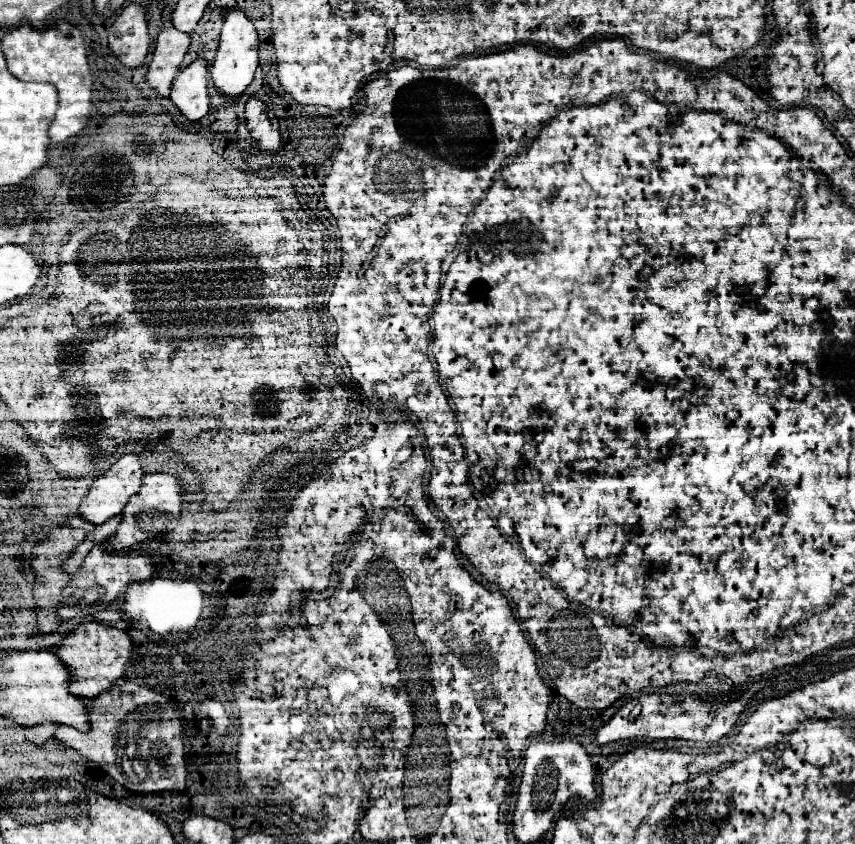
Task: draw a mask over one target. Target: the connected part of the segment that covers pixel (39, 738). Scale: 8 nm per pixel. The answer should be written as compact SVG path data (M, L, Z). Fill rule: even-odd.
M44 721L42 724L38 724L34 727L30 727L27 729L27 737L30 739L30 735L32 738L33 735L33 742L36 745L43 745L46 741L48 741L50 738L53 738L54 732L58 729L58 724ZM35 734L35 739L34 739Z

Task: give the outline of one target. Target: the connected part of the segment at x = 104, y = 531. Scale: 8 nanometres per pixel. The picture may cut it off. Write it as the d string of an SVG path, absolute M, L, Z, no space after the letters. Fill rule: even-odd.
M121 514L112 517L104 524L98 525L95 530L87 533L87 540L95 543L102 543L102 541L106 541L109 536L118 529L118 525L120 524L120 522L122 522Z

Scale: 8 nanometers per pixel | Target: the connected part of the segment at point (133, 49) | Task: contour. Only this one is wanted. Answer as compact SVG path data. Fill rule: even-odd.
M130 4L114 20L108 34L110 54L116 56L126 68L140 68L148 56L150 36L146 24L146 12L138 4Z

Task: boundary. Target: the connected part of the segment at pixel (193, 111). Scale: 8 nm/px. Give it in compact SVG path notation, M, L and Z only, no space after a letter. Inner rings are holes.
M196 60L180 70L172 82L170 100L174 102L178 112L184 114L190 122L198 122L208 114L208 74L210 68L206 66L206 62Z

